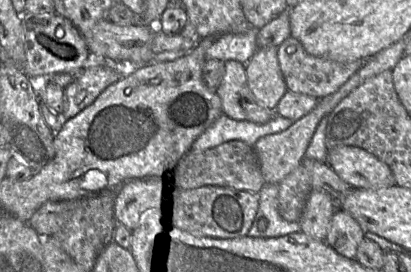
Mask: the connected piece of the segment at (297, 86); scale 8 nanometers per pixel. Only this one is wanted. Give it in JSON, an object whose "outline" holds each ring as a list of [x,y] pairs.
{"outline":[[[289,36],[278,47],[277,58],[288,91],[316,99],[322,99],[336,92],[366,61],[337,62],[310,55],[305,51],[302,44],[292,36]]]}

